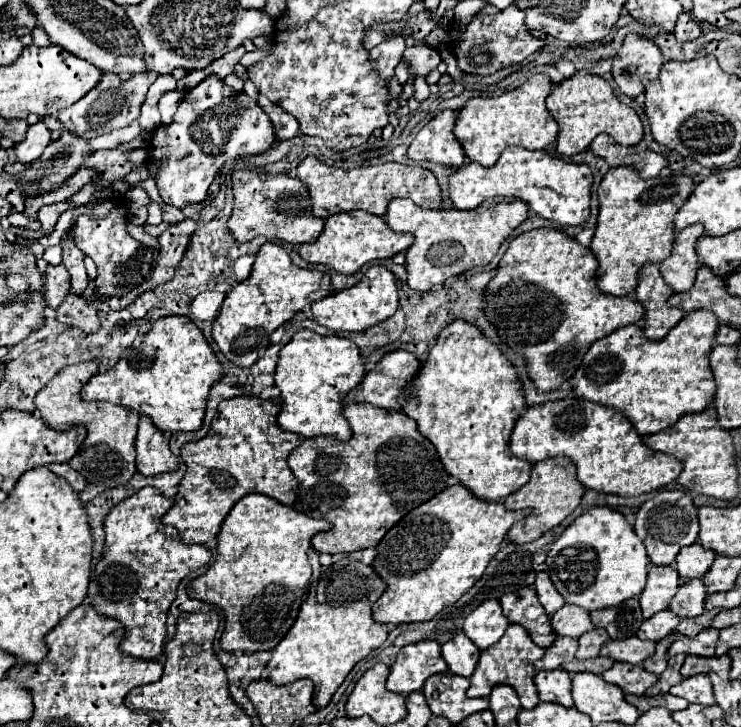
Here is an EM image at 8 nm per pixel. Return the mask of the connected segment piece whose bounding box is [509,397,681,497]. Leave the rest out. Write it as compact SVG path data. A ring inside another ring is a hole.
M579 397L529 407L515 423L509 449L529 463L551 457L569 457L577 467L577 481L585 489L619 497L637 497L655 491L675 481L681 473L681 463L675 457L657 453L641 443L641 437L625 415Z

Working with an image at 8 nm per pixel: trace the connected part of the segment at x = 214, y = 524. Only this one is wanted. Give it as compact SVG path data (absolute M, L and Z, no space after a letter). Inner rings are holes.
M259 397L225 399L217 407L209 433L203 439L181 447L181 459L187 465L187 473L173 497L173 507L161 521L173 525L183 543L205 545L215 539L225 515L249 493L269 495L283 505L295 503L297 479L287 465L287 455L303 441L303 437L277 429L275 419L279 403L279 399L261 401Z

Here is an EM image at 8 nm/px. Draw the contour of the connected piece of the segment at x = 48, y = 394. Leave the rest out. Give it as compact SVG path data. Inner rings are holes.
M99 361L77 363L61 369L37 395L35 395L35 409L39 417L57 431L67 431L77 425L87 429L87 437L79 447L77 455L69 461L69 465L79 471L87 483L101 485L101 487L119 487L127 485L127 481L135 475L135 435L139 415L125 407L113 403L85 403L79 397L79 391L85 381L89 381L97 373Z

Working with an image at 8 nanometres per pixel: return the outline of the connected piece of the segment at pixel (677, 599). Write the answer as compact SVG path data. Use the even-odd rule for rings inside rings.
M701 579L689 581L679 587L669 609L679 617L697 617L705 611L705 597L707 597L707 591L703 581Z

